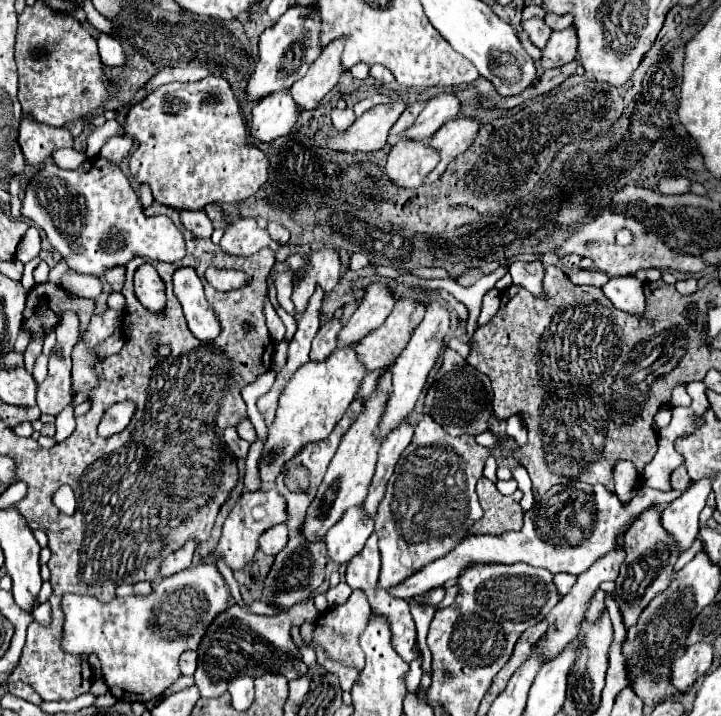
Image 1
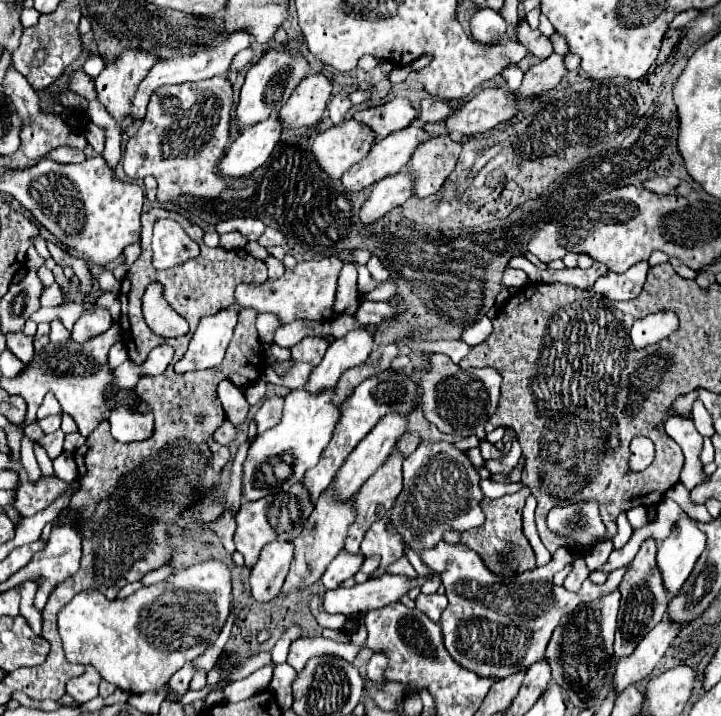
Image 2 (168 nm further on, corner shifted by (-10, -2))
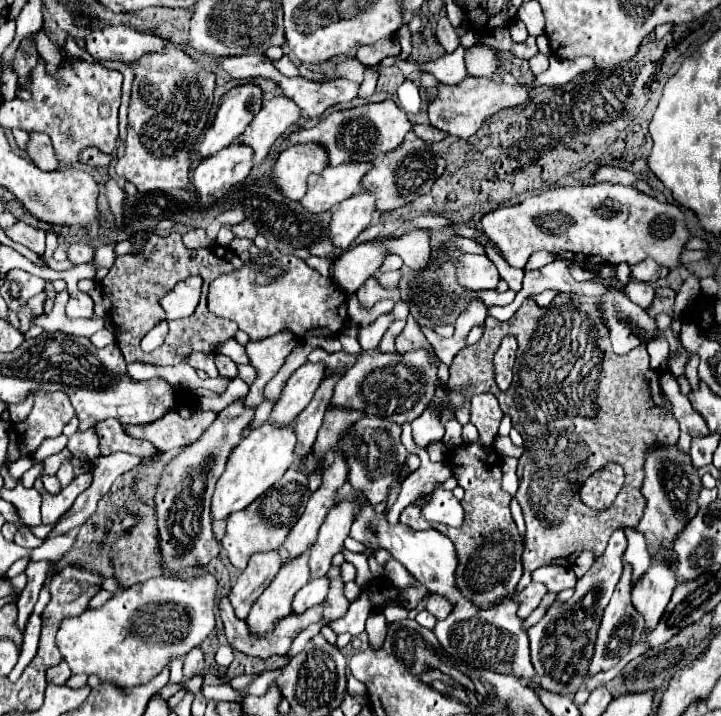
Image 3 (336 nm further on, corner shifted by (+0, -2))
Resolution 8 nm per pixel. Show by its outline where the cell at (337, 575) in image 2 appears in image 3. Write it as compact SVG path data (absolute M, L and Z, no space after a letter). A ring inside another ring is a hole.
M318 578L318 580L310 580L292 600L292 612L294 614L302 614L312 606L318 606L324 602L328 594L328 578Z

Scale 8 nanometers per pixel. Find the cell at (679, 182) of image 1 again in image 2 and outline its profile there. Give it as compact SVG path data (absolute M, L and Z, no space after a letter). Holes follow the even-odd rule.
M658 176L658 178L652 178L648 182L644 182L644 188L650 188L650 192L656 192L656 194L674 194L674 190L678 188L682 180L680 178L674 178L674 176Z

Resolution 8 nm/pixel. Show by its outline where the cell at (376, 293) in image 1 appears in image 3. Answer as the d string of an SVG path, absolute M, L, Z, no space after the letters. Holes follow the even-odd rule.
M302 364L286 382L278 402L274 404L268 422L276 428L284 428L288 426L312 400L312 394L316 390L316 386L320 386L322 382L322 374L324 374L324 364Z

